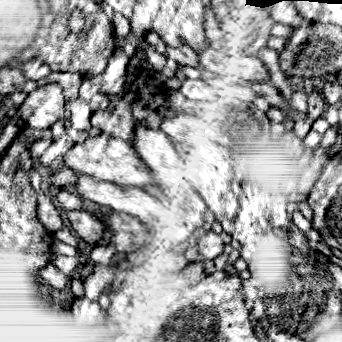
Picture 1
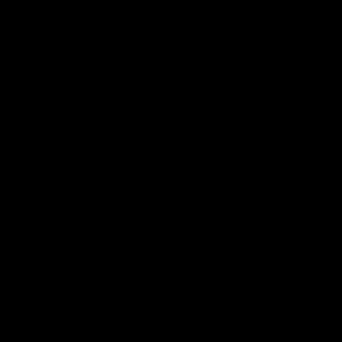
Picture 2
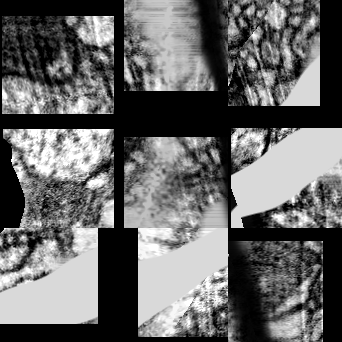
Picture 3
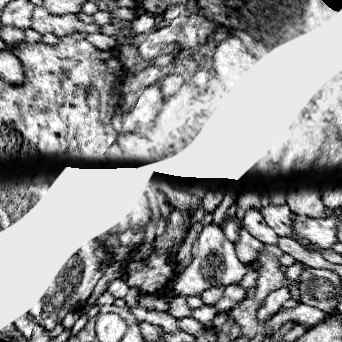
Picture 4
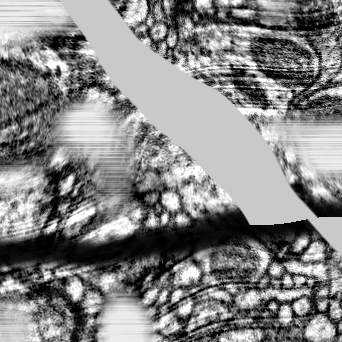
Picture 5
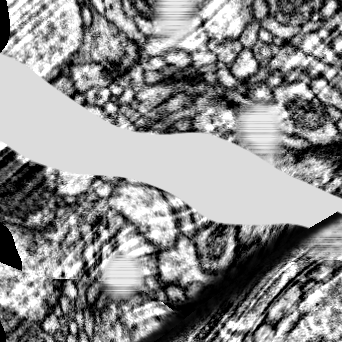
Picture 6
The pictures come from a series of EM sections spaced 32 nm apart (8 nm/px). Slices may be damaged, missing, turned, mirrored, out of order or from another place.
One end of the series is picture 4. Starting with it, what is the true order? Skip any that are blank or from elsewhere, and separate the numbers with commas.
4, 6, 3, 5, 1

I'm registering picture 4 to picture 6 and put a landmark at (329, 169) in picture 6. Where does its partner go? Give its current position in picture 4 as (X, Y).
(141, 285)

